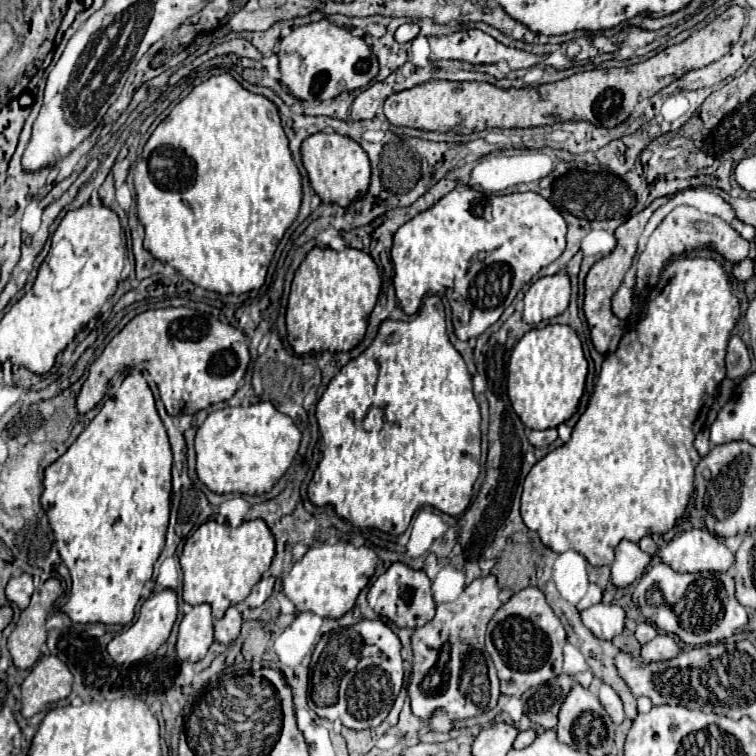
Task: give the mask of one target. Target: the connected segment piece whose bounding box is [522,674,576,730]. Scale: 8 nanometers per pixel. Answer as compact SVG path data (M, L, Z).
M560 674L556 680L550 680L546 684L534 686L528 692L524 692L524 714L542 728L554 728L558 710L564 702L564 696L572 690L572 684L576 684L574 676Z

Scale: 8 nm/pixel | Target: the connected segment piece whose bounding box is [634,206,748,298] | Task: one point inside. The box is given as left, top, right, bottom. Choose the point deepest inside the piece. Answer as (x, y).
(685, 229)

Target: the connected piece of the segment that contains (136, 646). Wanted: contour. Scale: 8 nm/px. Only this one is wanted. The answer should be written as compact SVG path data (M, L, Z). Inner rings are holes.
M162 590L154 596L150 596L142 608L140 608L140 616L138 620L126 630L122 632L120 636L112 638L112 642L108 644L108 654L114 662L118 664L124 664L124 662L136 662L152 652L156 652L170 636L170 630L176 622L176 616L178 616L178 600L176 600L176 592L174 590Z

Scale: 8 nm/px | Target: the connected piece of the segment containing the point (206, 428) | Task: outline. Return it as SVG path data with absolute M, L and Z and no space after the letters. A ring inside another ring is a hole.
M270 402L214 410L194 436L196 474L200 482L218 494L264 494L292 464L300 436L290 416L278 412Z

